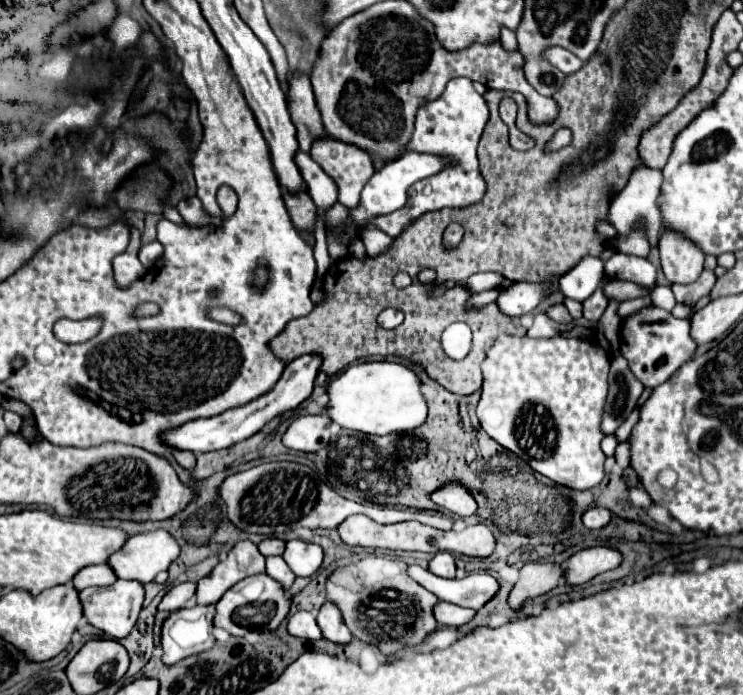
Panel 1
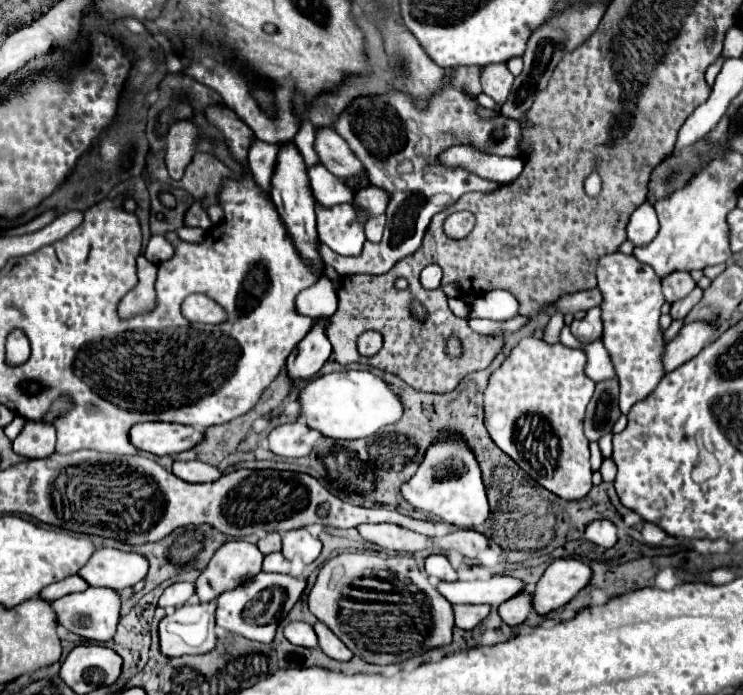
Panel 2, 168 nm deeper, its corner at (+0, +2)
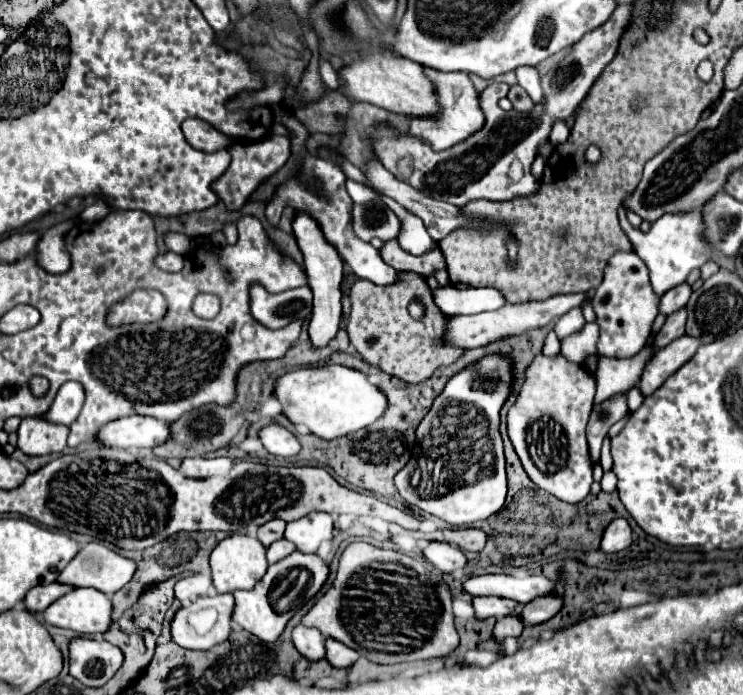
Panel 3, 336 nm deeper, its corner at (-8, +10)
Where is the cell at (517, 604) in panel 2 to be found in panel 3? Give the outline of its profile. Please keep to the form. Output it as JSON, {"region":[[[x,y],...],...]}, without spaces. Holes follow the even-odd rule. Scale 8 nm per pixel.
{"region":[[[522,606],[514,608],[514,612],[506,614],[504,618],[500,618],[494,626],[494,638],[496,642],[502,642],[504,638],[508,636],[520,636],[522,634],[522,628],[524,628],[524,622],[522,622]]]}

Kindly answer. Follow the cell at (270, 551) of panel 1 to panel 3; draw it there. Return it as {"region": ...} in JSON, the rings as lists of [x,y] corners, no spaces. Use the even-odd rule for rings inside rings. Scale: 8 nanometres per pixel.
{"region":[[[270,520],[268,524],[258,528],[258,540],[268,548],[272,542],[284,538],[284,528],[286,528],[284,520]]]}

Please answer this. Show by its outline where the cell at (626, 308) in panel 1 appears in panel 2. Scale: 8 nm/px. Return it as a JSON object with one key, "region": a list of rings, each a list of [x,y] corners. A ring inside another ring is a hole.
{"region":[[[600,308],[588,310],[588,314],[582,320],[574,320],[570,326],[574,338],[582,344],[590,344],[600,338],[602,332],[602,320],[600,320]]]}

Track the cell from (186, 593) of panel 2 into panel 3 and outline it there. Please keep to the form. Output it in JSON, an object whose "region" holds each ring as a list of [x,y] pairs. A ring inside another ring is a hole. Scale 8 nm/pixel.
{"region":[[[198,574],[186,576],[186,578],[178,580],[176,586],[174,586],[174,594],[182,604],[194,602],[198,596],[204,596],[204,594],[210,594],[210,592],[212,592],[212,580],[198,576]]]}

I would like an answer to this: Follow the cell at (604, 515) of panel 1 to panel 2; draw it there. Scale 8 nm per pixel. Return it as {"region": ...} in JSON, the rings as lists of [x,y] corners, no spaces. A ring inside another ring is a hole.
{"region":[[[596,520],[592,522],[588,528],[586,528],[586,540],[596,544],[596,546],[602,546],[602,548],[612,548],[616,542],[618,542],[618,534],[616,534],[616,526],[608,520]]]}

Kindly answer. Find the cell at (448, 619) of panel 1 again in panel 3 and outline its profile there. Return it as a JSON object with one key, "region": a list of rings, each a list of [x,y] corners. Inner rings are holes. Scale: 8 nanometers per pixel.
{"region":[[[476,596],[472,598],[472,606],[476,610],[476,618],[478,620],[486,620],[486,618],[500,618],[506,616],[508,612],[512,612],[512,608],[516,608],[518,602],[512,602],[508,598],[498,598],[498,596]]]}

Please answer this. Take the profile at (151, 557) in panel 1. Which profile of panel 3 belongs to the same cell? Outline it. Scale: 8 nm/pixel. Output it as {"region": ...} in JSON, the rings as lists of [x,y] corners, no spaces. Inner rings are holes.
{"region":[[[90,542],[80,550],[80,556],[64,568],[58,582],[72,586],[90,586],[104,594],[114,594],[124,588],[136,572],[136,562],[124,558],[100,542]]]}

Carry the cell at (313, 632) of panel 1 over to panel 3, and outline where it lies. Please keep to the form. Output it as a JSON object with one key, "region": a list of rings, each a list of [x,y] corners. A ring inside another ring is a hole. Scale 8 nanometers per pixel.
{"region":[[[298,624],[294,630],[292,630],[292,640],[296,644],[296,648],[308,656],[310,660],[320,660],[324,658],[326,654],[326,648],[324,648],[324,636],[320,630],[316,628],[308,628],[304,624]]]}

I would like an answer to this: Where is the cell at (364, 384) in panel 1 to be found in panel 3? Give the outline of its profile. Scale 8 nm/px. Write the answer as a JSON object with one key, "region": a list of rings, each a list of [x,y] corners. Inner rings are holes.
{"region":[[[340,364],[302,368],[284,374],[276,380],[276,398],[282,402],[284,419],[278,417],[275,422],[288,428],[301,446],[302,436],[316,434],[326,440],[342,438],[366,428],[388,410],[386,394],[378,386],[368,382],[368,376],[364,372]]]}

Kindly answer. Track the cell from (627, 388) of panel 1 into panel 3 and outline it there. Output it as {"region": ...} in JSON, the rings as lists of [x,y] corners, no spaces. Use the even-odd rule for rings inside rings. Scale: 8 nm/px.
{"region":[[[614,394],[614,396],[606,398],[604,402],[594,404],[590,420],[588,420],[588,428],[586,428],[588,444],[592,448],[592,462],[598,462],[600,446],[602,446],[602,440],[608,434],[610,426],[614,422],[618,422],[620,418],[624,418],[626,414],[628,414],[626,394]]]}

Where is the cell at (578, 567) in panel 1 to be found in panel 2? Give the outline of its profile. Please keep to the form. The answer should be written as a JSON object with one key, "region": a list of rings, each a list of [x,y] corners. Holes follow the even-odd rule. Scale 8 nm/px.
{"region":[[[578,558],[552,560],[536,584],[532,594],[532,608],[540,616],[558,610],[590,582],[590,576],[592,570]]]}

